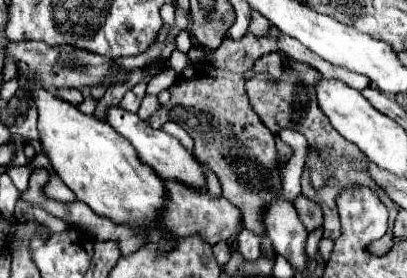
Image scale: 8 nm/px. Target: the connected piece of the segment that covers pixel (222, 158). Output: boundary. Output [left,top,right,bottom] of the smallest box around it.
[148,63,282,261]

